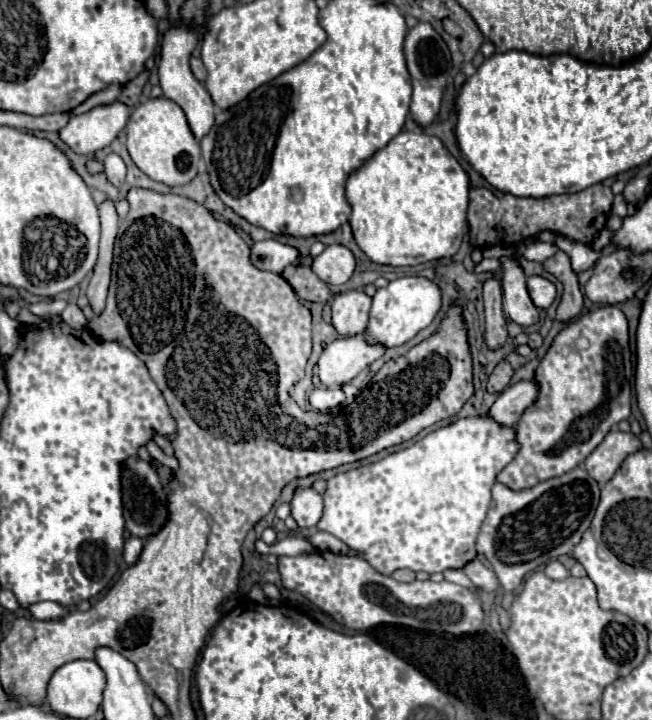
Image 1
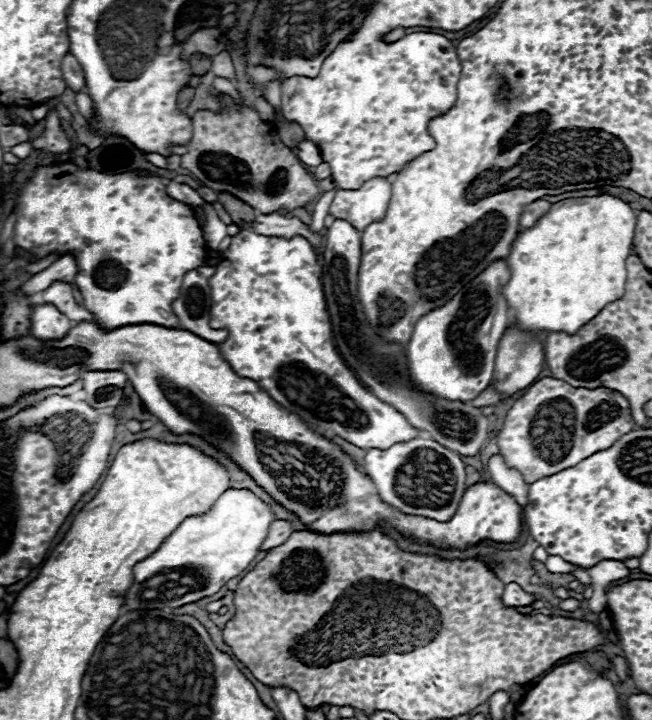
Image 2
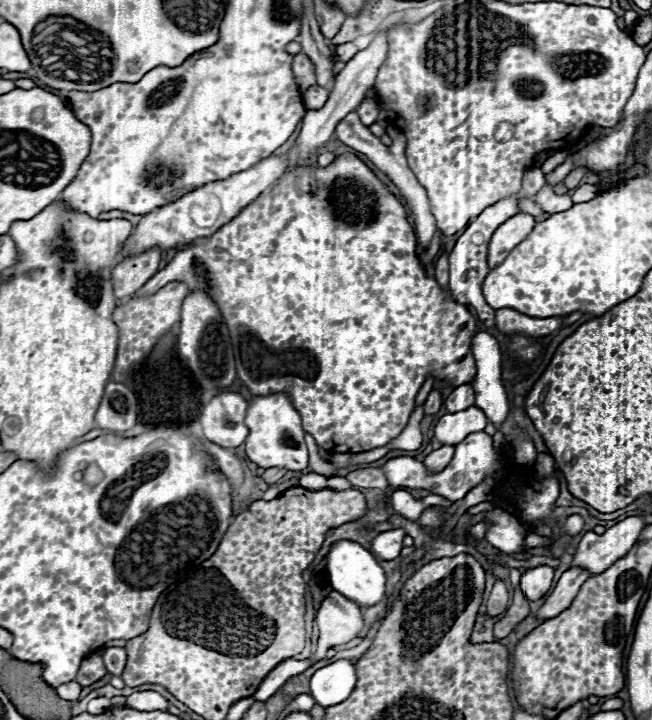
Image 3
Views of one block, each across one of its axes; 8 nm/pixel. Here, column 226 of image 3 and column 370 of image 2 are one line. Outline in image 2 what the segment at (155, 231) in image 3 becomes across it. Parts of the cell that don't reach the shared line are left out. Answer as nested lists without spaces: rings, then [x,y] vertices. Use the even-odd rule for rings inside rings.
[[[370,178],[358,190],[336,190],[330,204],[334,218],[348,220],[356,230],[364,230],[368,224],[382,220],[390,200],[390,180]]]

